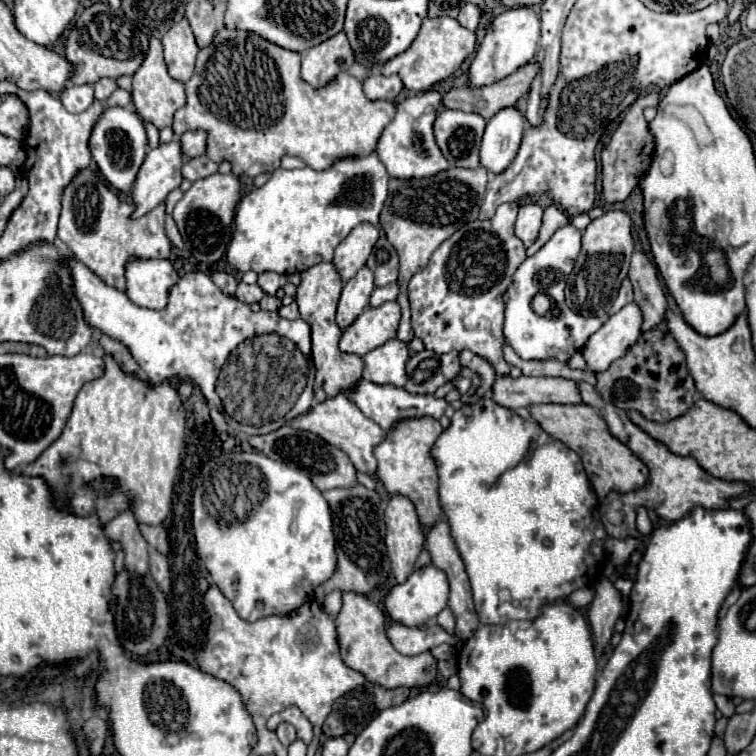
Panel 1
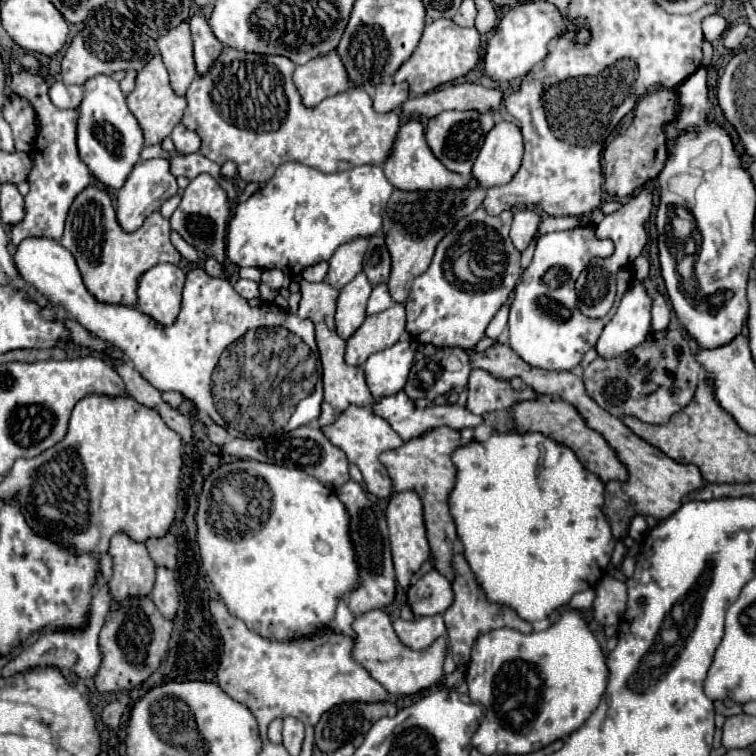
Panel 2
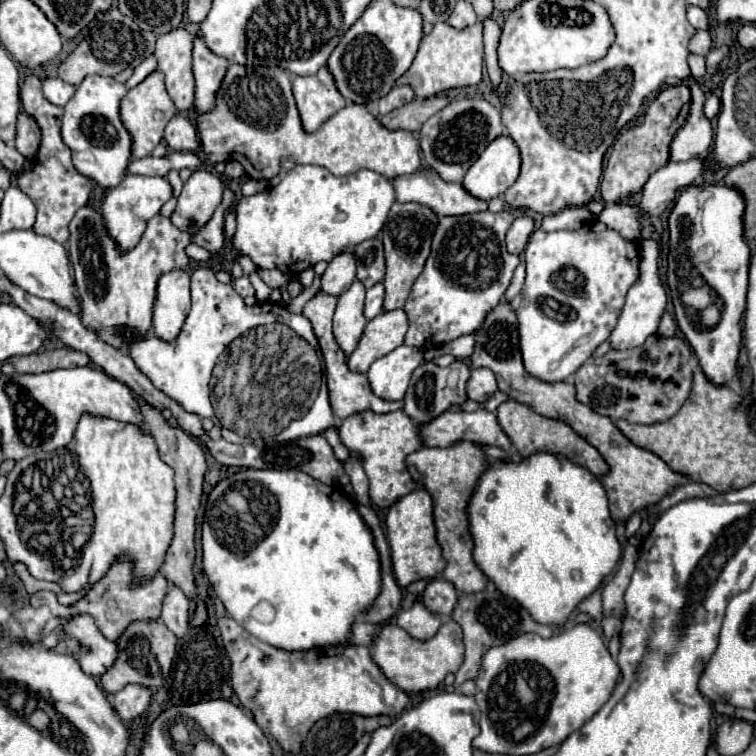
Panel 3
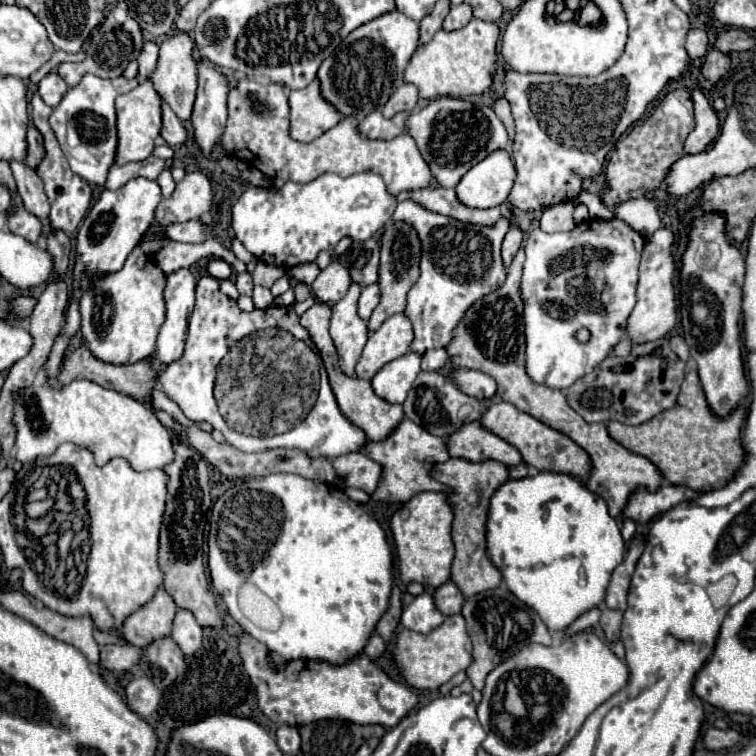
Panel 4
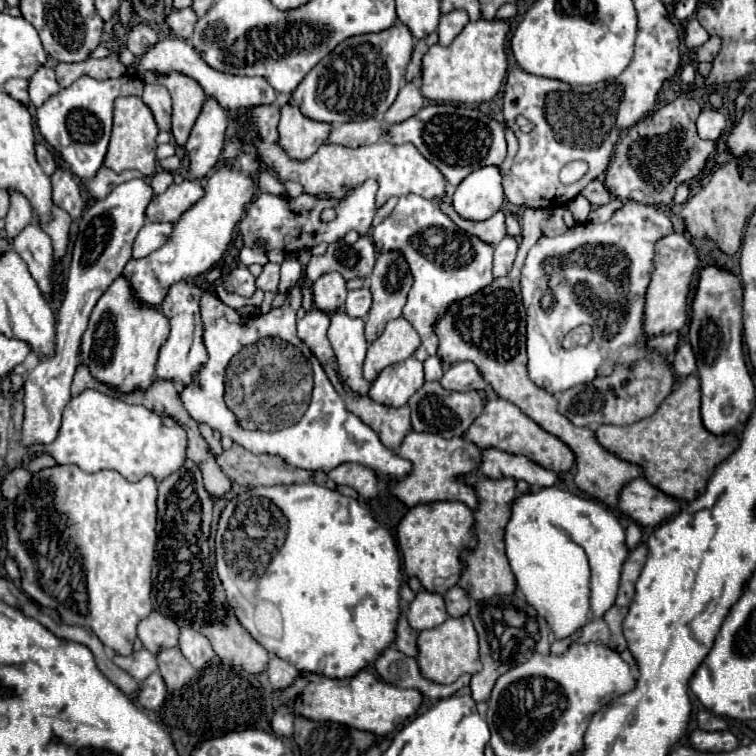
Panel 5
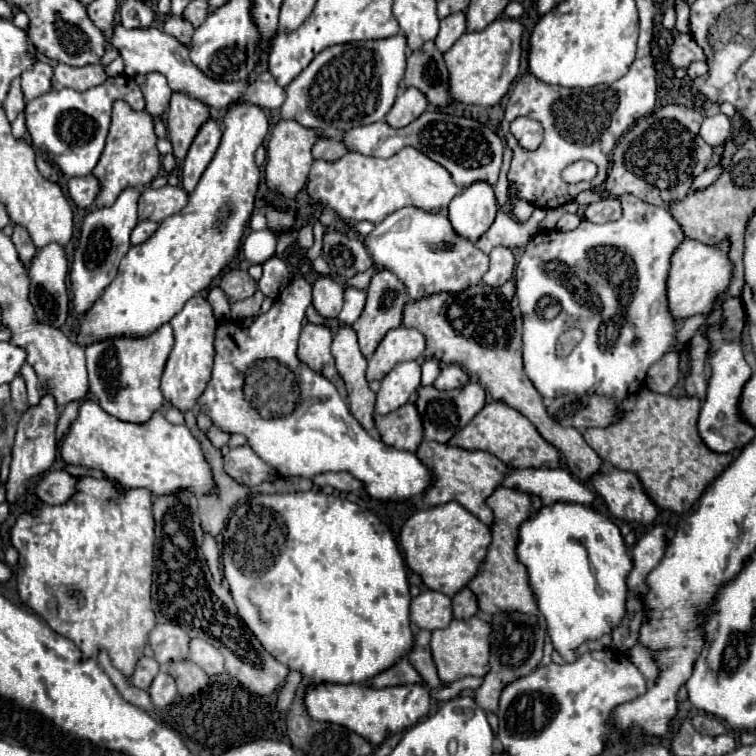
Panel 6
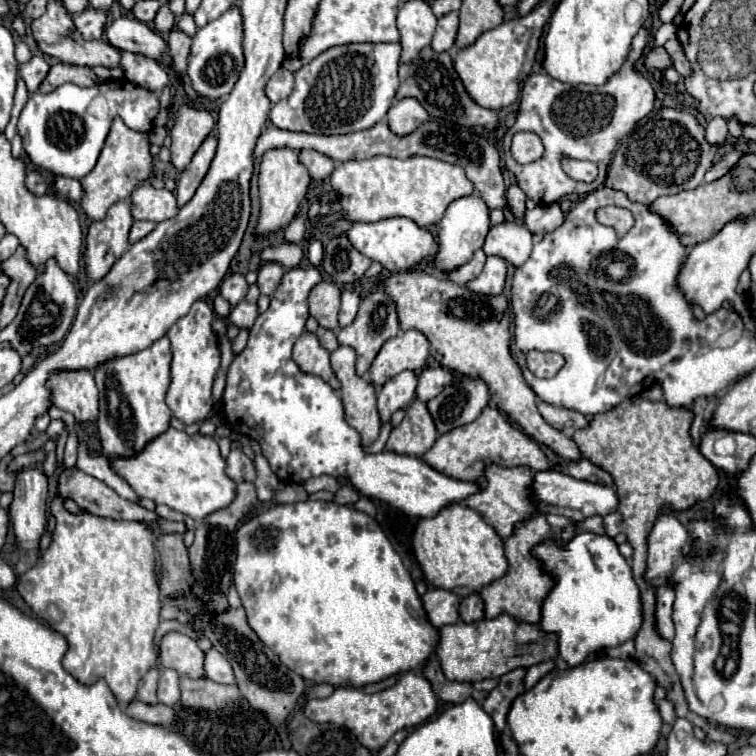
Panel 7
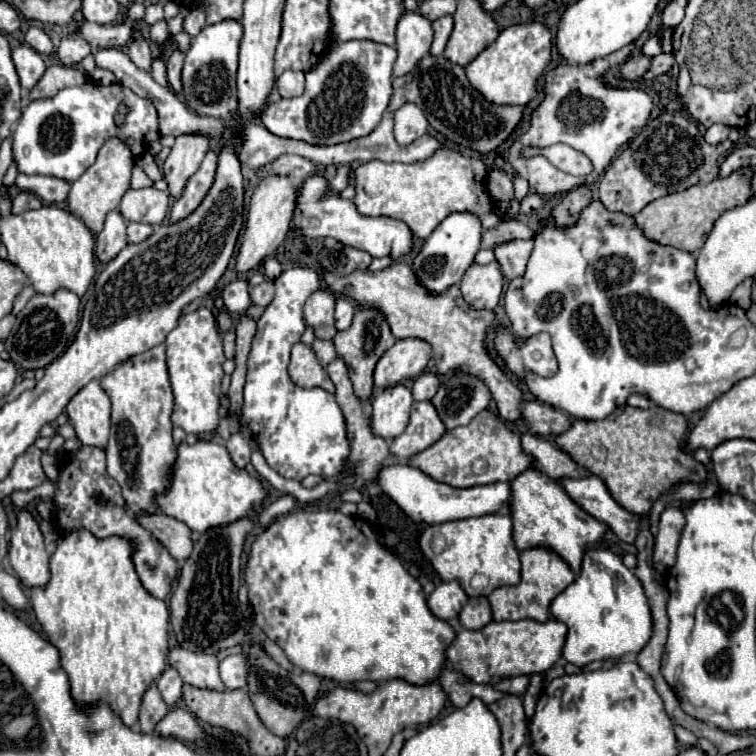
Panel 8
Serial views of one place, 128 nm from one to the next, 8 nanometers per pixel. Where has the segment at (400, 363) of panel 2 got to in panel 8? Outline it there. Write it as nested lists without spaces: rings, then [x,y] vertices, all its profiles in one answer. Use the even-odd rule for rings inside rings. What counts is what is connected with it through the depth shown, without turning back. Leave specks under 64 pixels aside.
[[[396,384],[376,394],[370,414],[372,434],[384,440],[394,440],[396,436],[400,436],[408,426],[412,402],[412,392],[404,384]]]

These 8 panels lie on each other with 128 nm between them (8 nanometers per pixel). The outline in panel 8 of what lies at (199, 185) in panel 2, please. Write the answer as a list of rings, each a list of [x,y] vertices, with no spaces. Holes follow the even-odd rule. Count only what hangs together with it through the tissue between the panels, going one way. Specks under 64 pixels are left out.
[[[130,188],[120,200],[120,214],[130,222],[158,226],[168,214],[168,204],[168,192],[160,192],[156,188]]]

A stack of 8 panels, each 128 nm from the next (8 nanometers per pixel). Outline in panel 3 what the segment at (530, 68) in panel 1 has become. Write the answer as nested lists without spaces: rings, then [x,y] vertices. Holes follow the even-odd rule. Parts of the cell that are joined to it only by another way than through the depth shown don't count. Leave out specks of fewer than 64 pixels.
[[[432,96],[432,98],[426,98],[426,100],[414,100],[414,102],[406,104],[406,106],[400,106],[396,110],[392,110],[386,116],[376,116],[376,118],[388,130],[418,132],[420,124],[424,124],[424,120],[428,120],[428,116],[436,114],[448,102],[450,102],[450,98]]]

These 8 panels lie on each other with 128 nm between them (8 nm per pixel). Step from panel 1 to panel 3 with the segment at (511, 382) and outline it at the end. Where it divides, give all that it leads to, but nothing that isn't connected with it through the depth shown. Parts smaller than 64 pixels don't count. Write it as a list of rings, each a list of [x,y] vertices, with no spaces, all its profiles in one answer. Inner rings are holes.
[[[474,368],[470,374],[470,380],[466,384],[466,392],[470,400],[484,402],[496,392],[496,378],[494,372],[488,368]]]

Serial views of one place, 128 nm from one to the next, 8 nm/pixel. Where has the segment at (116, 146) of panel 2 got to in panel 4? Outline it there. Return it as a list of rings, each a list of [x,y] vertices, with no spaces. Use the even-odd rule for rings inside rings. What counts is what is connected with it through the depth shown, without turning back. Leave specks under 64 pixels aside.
[[[84,74],[80,84],[76,84],[74,88],[68,88],[62,102],[52,110],[50,126],[60,142],[62,152],[70,162],[72,172],[78,174],[82,180],[98,186],[104,184],[108,176],[108,168],[114,164],[116,144],[118,144],[114,100],[116,96],[130,92],[136,86],[138,86],[136,78],[128,80],[124,76],[118,76],[112,80],[104,80],[94,74]]]

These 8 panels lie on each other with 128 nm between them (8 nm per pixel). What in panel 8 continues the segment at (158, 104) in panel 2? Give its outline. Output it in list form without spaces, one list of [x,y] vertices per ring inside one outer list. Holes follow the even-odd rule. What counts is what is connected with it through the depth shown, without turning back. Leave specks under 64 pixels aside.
[[[112,138],[112,140],[108,140],[100,148],[96,162],[76,182],[72,182],[70,192],[68,192],[68,198],[66,198],[68,210],[74,216],[78,216],[94,236],[102,230],[102,224],[104,224],[106,214],[110,210],[116,210],[118,208],[120,196],[124,196],[124,192],[130,188],[132,168],[134,168],[132,154],[128,152],[128,148],[124,144],[120,144],[120,140]]]

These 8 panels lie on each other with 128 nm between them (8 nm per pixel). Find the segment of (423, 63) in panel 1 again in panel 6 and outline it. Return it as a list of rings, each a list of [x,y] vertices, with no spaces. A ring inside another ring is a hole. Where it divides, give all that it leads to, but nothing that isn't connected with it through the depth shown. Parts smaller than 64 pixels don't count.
[[[498,18],[480,32],[466,32],[446,54],[452,96],[462,104],[496,106],[520,72],[524,26],[512,18]]]

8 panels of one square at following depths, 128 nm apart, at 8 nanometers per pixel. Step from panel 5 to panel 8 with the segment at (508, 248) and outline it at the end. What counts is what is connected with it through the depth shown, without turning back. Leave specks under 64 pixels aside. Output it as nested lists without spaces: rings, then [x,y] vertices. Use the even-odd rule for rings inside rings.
[[[472,264],[460,280],[460,290],[472,310],[492,310],[502,294],[502,272],[494,264]]]

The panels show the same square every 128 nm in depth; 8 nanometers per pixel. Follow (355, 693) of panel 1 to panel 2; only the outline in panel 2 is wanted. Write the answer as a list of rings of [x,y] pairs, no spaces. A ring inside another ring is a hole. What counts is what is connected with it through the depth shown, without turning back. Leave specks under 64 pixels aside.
[[[394,702],[380,704],[340,704],[328,710],[314,728],[314,742],[320,752],[332,754],[354,736],[366,734],[370,726],[382,716],[394,716],[398,712]]]

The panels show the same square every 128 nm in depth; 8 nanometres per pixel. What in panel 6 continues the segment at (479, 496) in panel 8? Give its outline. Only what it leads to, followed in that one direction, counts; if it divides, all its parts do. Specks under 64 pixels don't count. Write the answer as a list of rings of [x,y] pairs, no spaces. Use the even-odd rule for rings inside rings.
[[[298,274],[278,294],[274,306],[266,314],[254,318],[248,330],[240,328],[236,322],[220,324],[214,340],[216,360],[212,380],[200,398],[198,408],[206,412],[218,428],[232,434],[244,434],[250,440],[252,450],[282,478],[312,478],[322,472],[350,472],[364,484],[370,498],[382,502],[422,498],[434,482],[430,468],[424,466],[414,452],[396,450],[364,432],[364,428],[360,428],[360,424],[356,424],[348,412],[348,406],[336,388],[298,360],[296,342],[310,302],[312,286],[304,276]],[[258,360],[276,360],[296,376],[300,396],[288,416],[262,418],[260,412],[252,408],[250,398],[244,394],[244,374]]]

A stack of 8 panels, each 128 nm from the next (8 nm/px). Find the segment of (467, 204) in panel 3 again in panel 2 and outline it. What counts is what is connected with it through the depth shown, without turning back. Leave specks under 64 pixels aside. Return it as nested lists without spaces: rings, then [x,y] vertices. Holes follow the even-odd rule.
[[[408,120],[402,124],[398,132],[398,140],[394,144],[394,150],[390,158],[384,162],[384,174],[388,182],[404,192],[436,192],[436,190],[462,190],[470,186],[470,180],[464,176],[456,176],[454,172],[448,172],[432,152],[428,152],[428,144],[424,144],[424,126],[418,120]]]

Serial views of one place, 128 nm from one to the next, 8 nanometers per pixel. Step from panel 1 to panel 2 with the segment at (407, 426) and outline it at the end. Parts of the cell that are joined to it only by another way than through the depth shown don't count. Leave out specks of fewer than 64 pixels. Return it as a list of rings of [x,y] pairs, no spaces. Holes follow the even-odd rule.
[[[442,426],[420,438],[406,442],[404,446],[400,446],[396,450],[388,450],[388,452],[380,454],[380,462],[388,468],[394,490],[396,492],[402,492],[402,490],[418,492],[418,496],[424,504],[424,520],[426,520],[426,530],[428,530],[428,542],[432,548],[434,568],[442,576],[446,576],[450,582],[454,580],[452,558],[454,558],[458,534],[456,534],[456,524],[450,514],[448,496],[454,490],[454,480],[456,480],[456,466],[452,462],[452,452],[460,446],[462,446],[460,434],[448,426]]]

